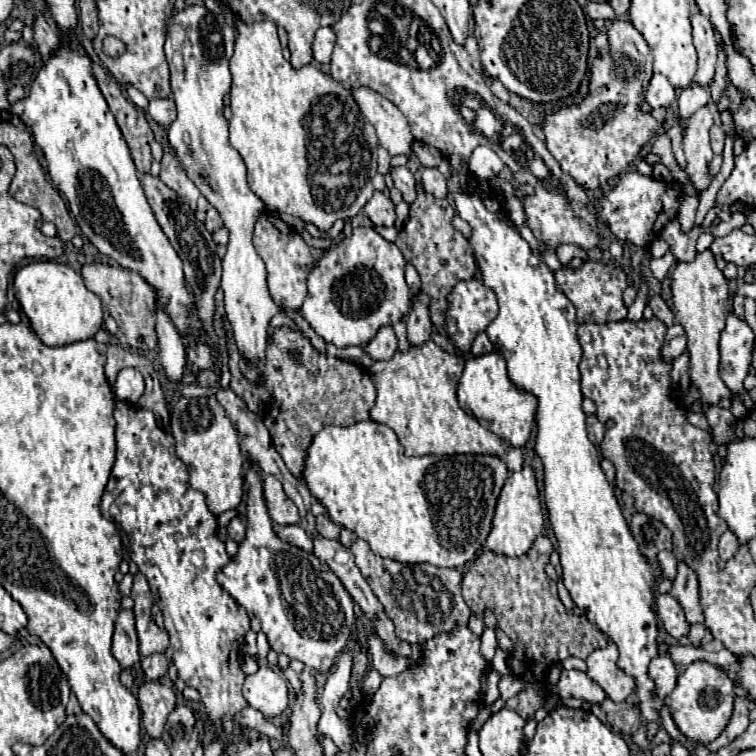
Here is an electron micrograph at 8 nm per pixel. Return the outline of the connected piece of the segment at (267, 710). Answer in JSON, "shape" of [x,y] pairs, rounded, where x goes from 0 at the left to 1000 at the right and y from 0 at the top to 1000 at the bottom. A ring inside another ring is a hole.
{"shape":[[[344,882],[341,890],[328,893],[320,914],[328,933],[347,940],[352,948],[373,946],[381,935],[378,901],[357,882]]]}

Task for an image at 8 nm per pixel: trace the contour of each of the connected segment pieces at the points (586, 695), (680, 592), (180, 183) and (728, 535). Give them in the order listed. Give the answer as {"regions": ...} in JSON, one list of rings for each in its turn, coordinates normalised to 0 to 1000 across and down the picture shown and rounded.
{"regions":[[[[743,885],[741,898],[735,903],[738,919],[749,927],[749,925],[772,925],[772,927],[783,927],[783,930],[796,930],[802,925],[799,911],[786,903],[772,888],[762,888],[762,885]]],[[[897,745],[897,761],[889,769],[886,787],[892,792],[897,792],[897,798],[902,800],[902,806],[907,811],[907,821],[913,827],[931,824],[929,800],[923,792],[923,763],[907,745]]],[[[220,192],[217,194],[217,210],[214,210],[214,226],[212,226],[212,237],[230,250],[241,266],[246,266],[254,279],[275,279],[278,269],[272,266],[272,261],[259,250],[259,245],[249,237],[246,226],[241,224],[241,218],[235,216],[235,208],[230,205],[230,200]]],[[[960,702],[955,710],[952,710],[952,718],[950,718],[950,726],[952,726],[952,739],[963,742],[966,737],[974,734],[976,729],[976,713],[968,702]]]]}

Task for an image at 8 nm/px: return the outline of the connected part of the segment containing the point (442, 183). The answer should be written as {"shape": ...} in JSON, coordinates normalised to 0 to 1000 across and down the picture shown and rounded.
{"shape":[[[561,224],[558,226],[558,242],[561,242],[563,255],[571,255],[574,261],[590,261],[593,258],[590,237],[579,224]]]}

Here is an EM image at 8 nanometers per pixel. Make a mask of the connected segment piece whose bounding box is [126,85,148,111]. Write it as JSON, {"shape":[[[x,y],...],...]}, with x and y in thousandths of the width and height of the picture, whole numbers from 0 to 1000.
{"shape":[[[167,112],[167,123],[169,123],[169,128],[175,131],[175,136],[177,136],[180,142],[185,142],[185,144],[193,147],[193,142],[196,142],[196,131],[193,131],[183,118],[177,118],[175,112]]]}

